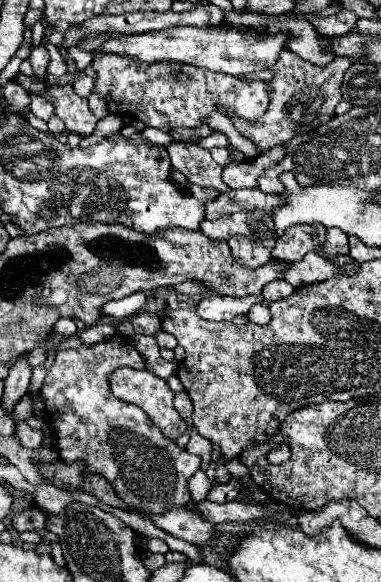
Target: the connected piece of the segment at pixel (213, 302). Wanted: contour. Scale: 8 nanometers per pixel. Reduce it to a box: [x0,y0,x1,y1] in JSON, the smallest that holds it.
[195,294,263,320]

